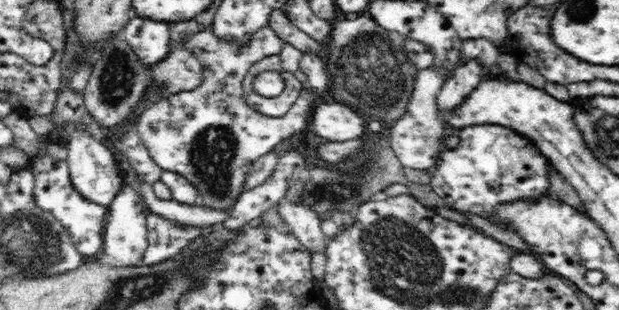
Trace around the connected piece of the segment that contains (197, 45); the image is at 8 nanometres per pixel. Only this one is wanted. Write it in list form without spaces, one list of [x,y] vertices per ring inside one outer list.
[[[271,28],[266,31],[255,31],[247,46],[222,42],[208,29],[192,34],[175,45],[175,47],[184,48],[200,62],[201,82],[191,90],[177,92],[169,98],[150,104],[138,116],[136,130],[143,145],[150,152],[151,159],[163,171],[179,173],[198,190],[200,198],[195,201],[195,204],[205,205],[206,209],[213,210],[231,208],[243,193],[253,164],[259,158],[270,154],[279,142],[308,128],[312,111],[318,102],[316,94],[309,87],[301,89],[295,104],[284,117],[279,118],[271,118],[268,115],[259,114],[256,110],[251,110],[251,107],[247,108],[247,103],[242,99],[242,82],[251,65],[267,55],[277,55],[283,43],[287,42],[277,36],[277,33]]]

